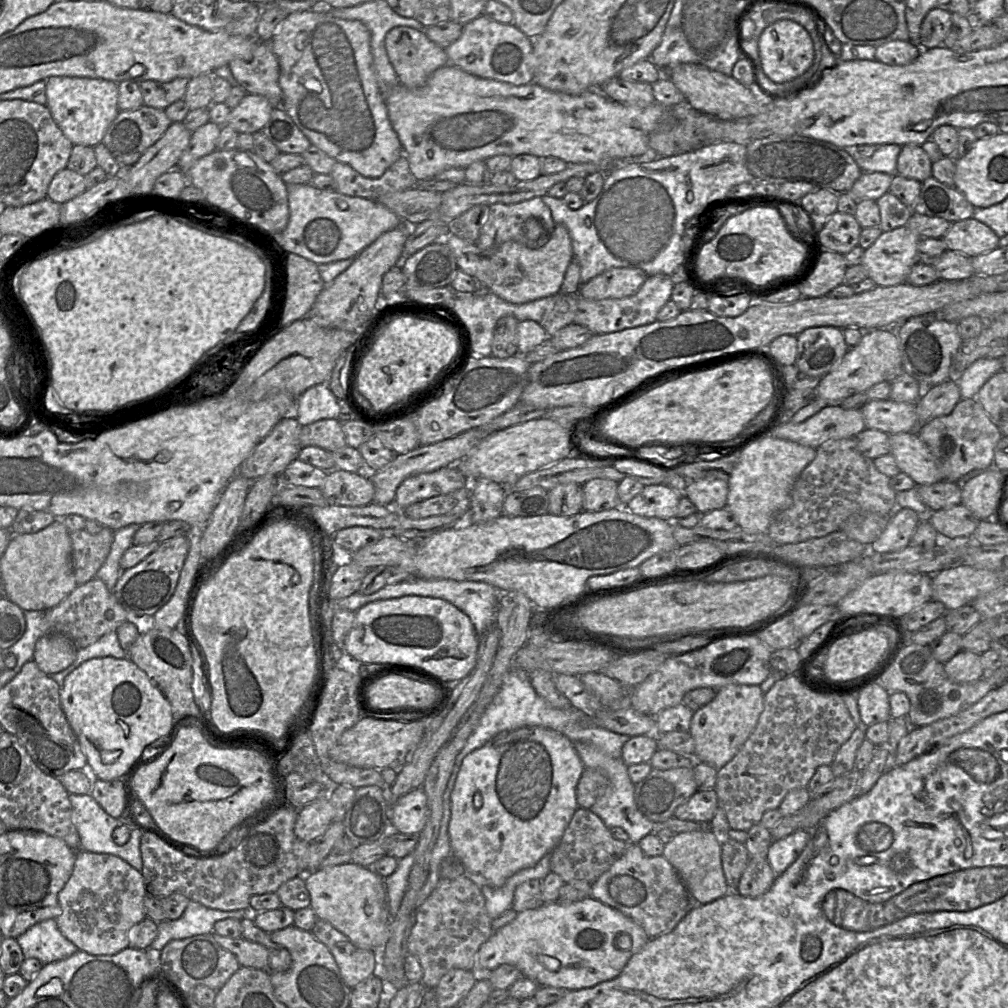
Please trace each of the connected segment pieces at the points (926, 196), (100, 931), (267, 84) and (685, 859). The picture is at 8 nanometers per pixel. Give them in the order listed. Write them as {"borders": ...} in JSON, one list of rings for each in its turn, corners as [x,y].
{"borders":[[[[932,176],[921,183],[913,213],[939,217],[950,223],[972,218],[974,206],[955,187],[948,187]]],[[[77,850],[73,872],[58,894],[61,914],[55,920],[61,933],[79,950],[114,955],[130,947],[135,927],[146,918],[146,892],[142,873],[120,857]]],[[[259,41],[251,61],[232,60],[228,67],[247,94],[261,95],[281,106],[280,66],[270,42]]],[[[710,828],[705,830],[682,832],[664,845],[663,856],[675,868],[683,881],[690,898],[702,905],[717,900],[730,892],[724,876],[721,845],[729,839],[727,835],[715,835]]]]}

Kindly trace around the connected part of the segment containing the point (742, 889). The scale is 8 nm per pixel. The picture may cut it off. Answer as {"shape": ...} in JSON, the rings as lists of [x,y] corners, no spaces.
{"shape":[[[751,858],[735,892],[745,897],[759,897],[772,887],[775,879],[776,874],[766,858]]]}

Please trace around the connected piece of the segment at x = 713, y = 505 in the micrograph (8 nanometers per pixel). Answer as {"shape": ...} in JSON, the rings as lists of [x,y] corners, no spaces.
{"shape":[[[691,480],[686,486],[686,497],[696,506],[697,512],[705,514],[726,506],[729,487],[728,481]]]}

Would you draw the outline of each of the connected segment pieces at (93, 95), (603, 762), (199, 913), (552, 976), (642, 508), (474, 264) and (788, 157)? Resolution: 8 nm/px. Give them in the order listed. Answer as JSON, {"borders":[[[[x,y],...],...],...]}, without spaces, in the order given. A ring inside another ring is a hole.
{"borders":[[[[53,76],[46,80],[47,107],[64,135],[74,145],[94,147],[119,113],[118,83],[85,77]]],[[[581,741],[573,743],[584,767],[602,769],[606,772],[609,779],[609,786],[604,795],[598,797],[590,810],[596,814],[608,828],[622,828],[628,834],[629,842],[631,843],[638,844],[643,837],[653,833],[654,822],[649,820],[638,809],[634,795],[635,784],[631,781],[628,775],[628,766],[622,758],[613,758],[590,743]]],[[[190,900],[180,918],[158,923],[158,935],[150,945],[150,948],[161,952],[164,946],[172,940],[212,933],[214,924],[217,921],[227,918],[235,918],[240,921],[242,919],[254,921],[258,913],[250,905],[245,909],[220,911]]],[[[594,898],[571,904],[549,902],[536,909],[518,913],[512,922],[494,932],[476,953],[475,972],[489,973],[501,965],[509,964],[515,966],[524,978],[531,979],[540,986],[581,990],[618,977],[631,957],[640,952],[649,940],[644,929],[633,919]],[[624,934],[632,940],[628,950],[618,949],[620,946],[617,939]]],[[[664,484],[648,485],[627,505],[622,506],[639,516],[674,522],[681,498],[676,491]]],[[[557,224],[549,241],[538,249],[508,241],[497,249],[481,250],[477,243],[468,242],[454,234],[446,234],[441,240],[453,252],[459,270],[476,279],[482,288],[512,304],[524,304],[558,294],[573,258],[569,232],[565,226]]],[[[769,136],[746,144],[746,167],[753,181],[774,185],[806,182],[837,194],[848,192],[863,173],[842,148],[804,136]]]]}

